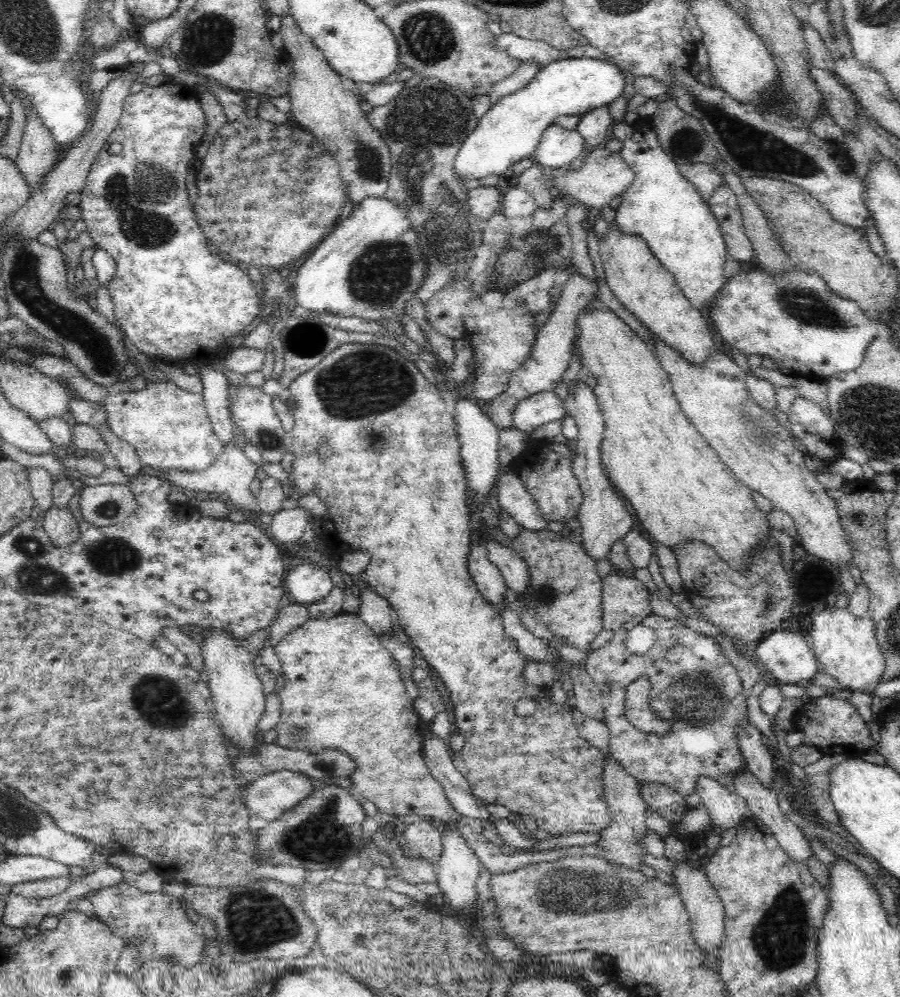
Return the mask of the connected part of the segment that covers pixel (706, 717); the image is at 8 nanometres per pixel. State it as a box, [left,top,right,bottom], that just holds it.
[585,614,748,796]

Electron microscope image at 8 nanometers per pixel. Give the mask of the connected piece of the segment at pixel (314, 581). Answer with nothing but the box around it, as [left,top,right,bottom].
[285,564,334,605]

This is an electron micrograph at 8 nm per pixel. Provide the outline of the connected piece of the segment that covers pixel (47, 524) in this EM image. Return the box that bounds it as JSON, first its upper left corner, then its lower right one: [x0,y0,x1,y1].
[43,504,80,548]

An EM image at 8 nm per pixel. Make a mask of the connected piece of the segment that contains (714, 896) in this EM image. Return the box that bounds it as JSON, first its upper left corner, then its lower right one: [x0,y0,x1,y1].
[673,858,724,968]

